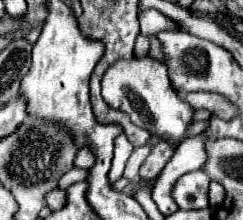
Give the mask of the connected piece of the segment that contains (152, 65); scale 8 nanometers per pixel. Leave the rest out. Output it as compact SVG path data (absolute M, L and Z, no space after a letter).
M148 55L144 59L134 57L132 61L116 61L102 77L102 97L110 107L126 111L134 125L148 129L154 137L166 139L174 149L178 141L184 141L186 129L192 125L194 109L190 109L170 85L166 65Z

